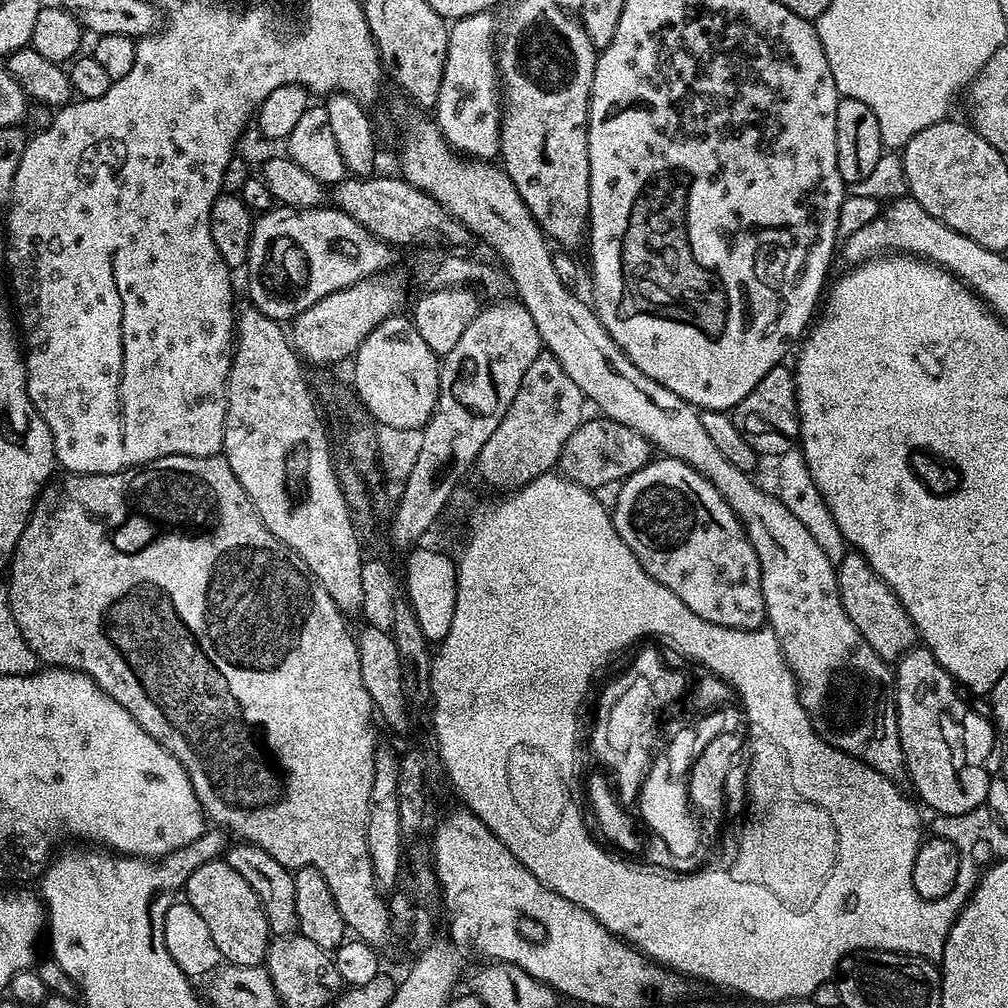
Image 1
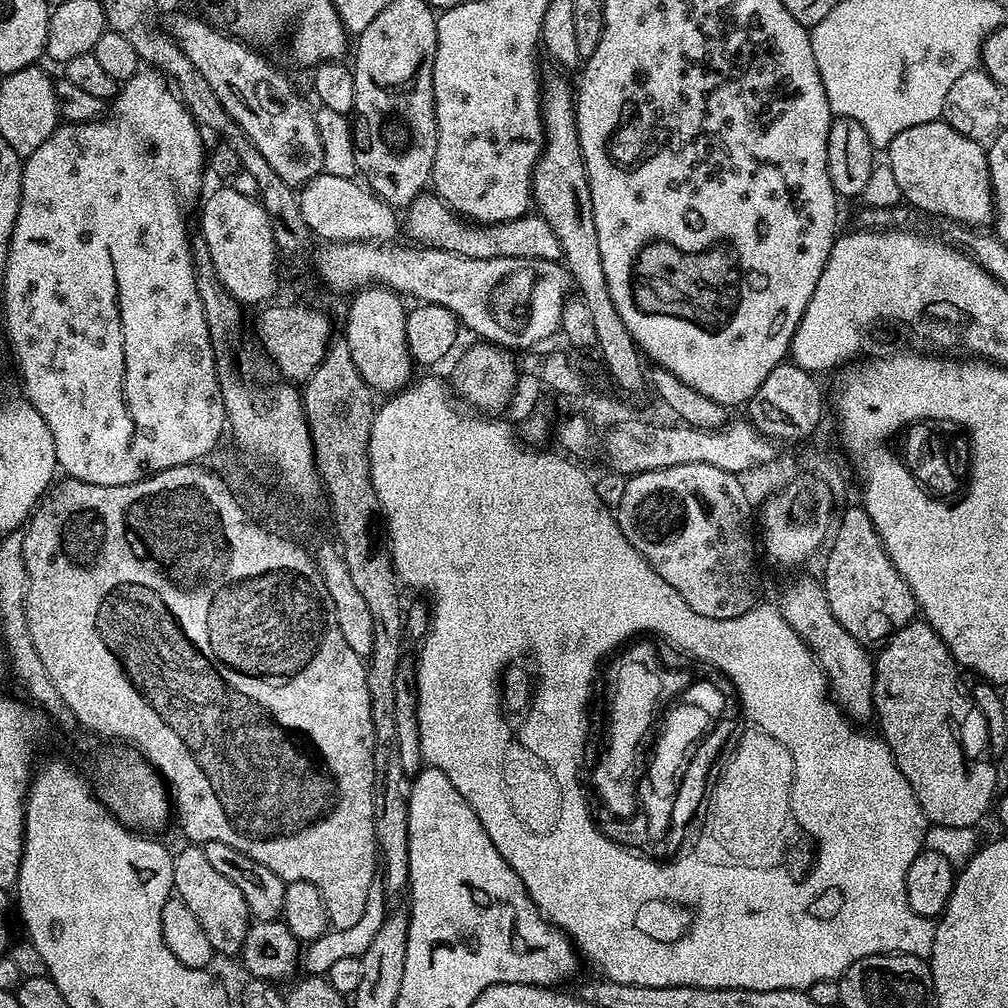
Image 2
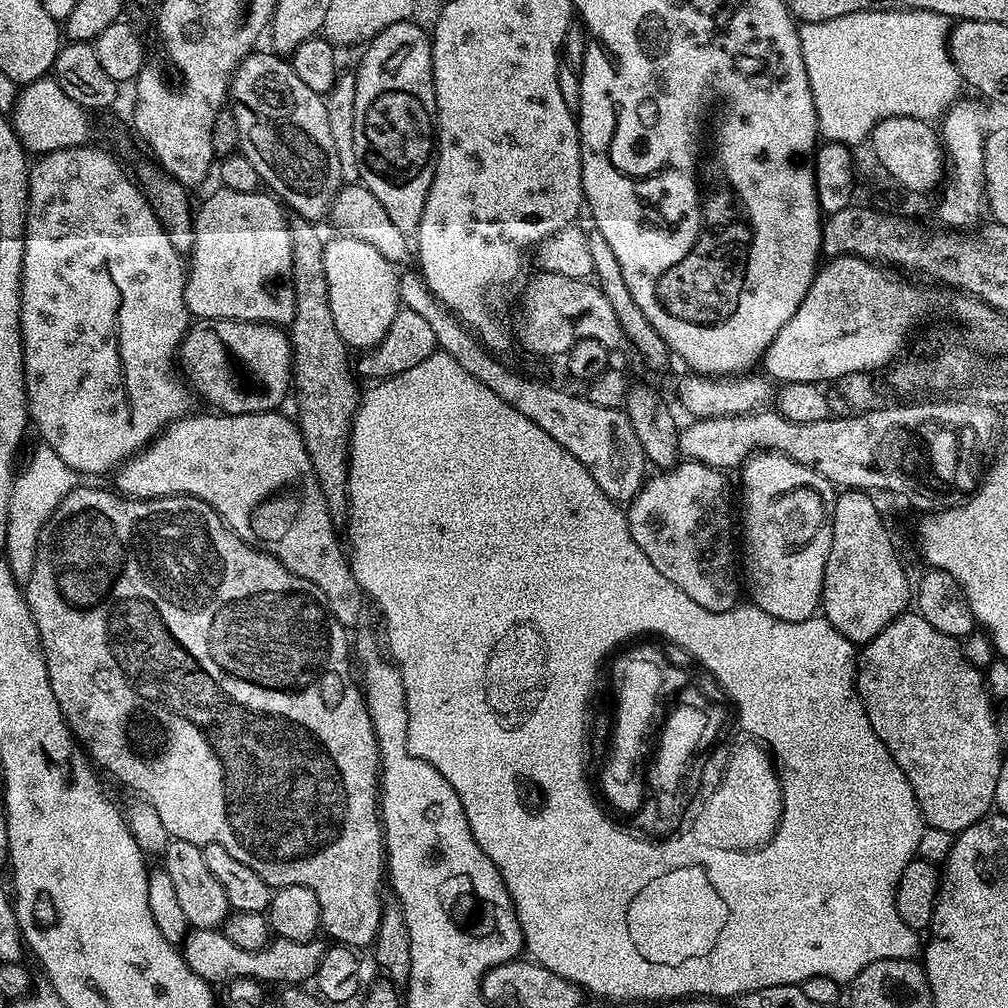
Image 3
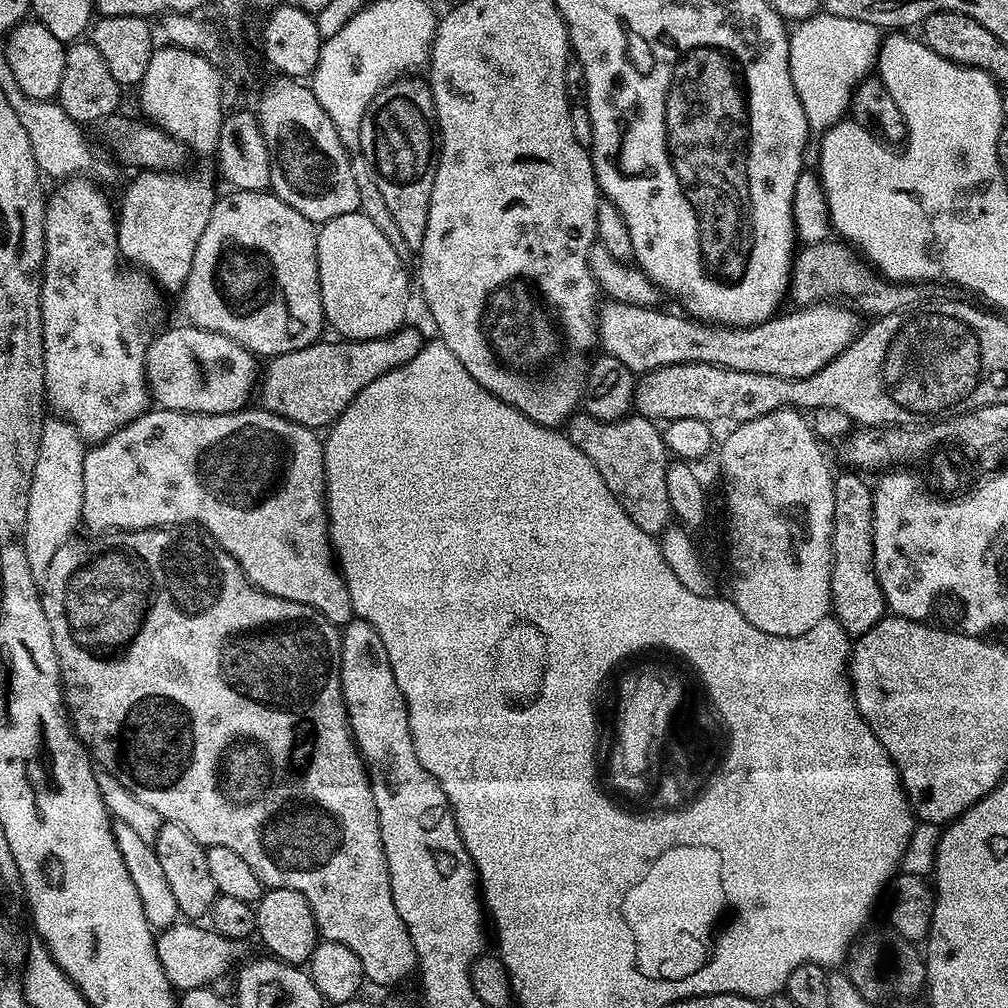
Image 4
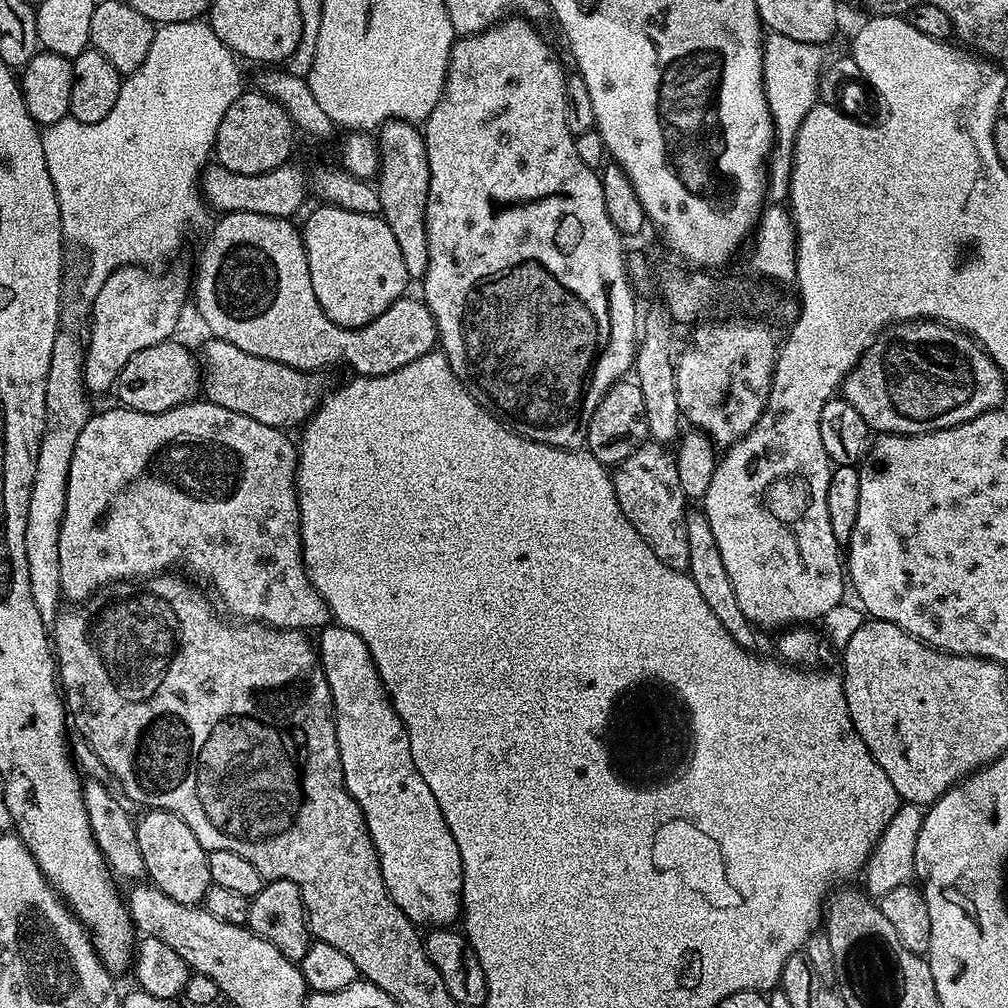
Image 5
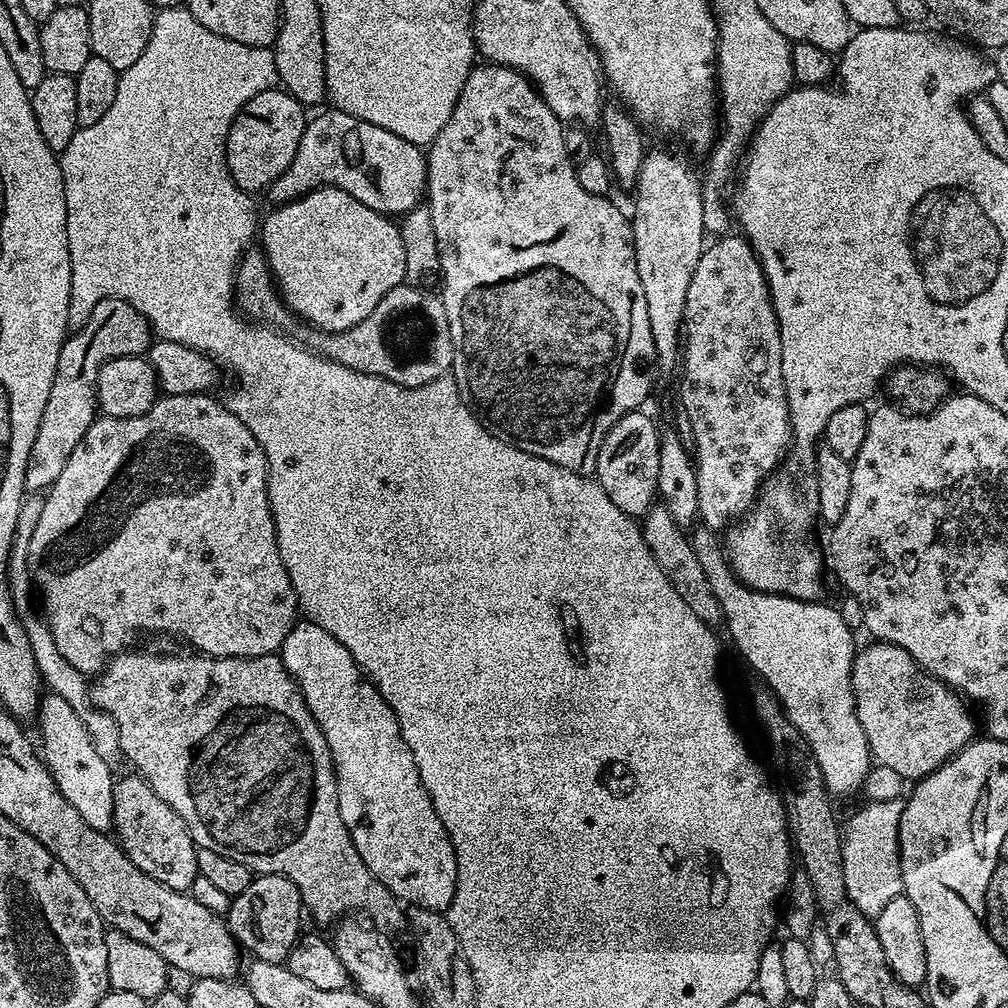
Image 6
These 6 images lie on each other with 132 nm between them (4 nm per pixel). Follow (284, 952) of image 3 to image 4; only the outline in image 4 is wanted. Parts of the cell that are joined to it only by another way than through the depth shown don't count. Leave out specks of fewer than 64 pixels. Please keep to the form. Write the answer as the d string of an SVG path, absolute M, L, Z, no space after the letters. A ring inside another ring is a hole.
M176 922L156 936L158 962L162 962L162 970L166 970L166 978L170 978L172 987L181 993L209 987L216 978L231 973L245 959L245 941L231 940L212 931L211 927L200 926L196 922Z

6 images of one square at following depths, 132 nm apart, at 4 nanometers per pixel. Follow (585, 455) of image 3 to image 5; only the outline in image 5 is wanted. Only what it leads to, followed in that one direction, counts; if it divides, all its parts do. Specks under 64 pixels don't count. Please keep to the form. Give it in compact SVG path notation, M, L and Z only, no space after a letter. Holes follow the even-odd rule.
M645 442L634 449L611 473L614 494L622 514L642 534L646 546L658 554L658 562L679 572L687 572L690 549L686 543L686 497L682 482L678 482L676 461L665 445Z

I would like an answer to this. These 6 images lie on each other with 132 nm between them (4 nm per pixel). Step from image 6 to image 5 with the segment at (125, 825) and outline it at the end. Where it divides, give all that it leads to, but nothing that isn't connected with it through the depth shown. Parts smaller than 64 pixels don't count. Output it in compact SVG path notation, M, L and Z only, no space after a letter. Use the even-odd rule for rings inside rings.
M153 808L143 813L145 816L135 821L138 847L145 862L147 879L162 894L174 898L179 904L199 905L204 899L206 890L211 886L210 862L208 852L194 838L194 830L178 818L176 812L163 812L161 808Z

